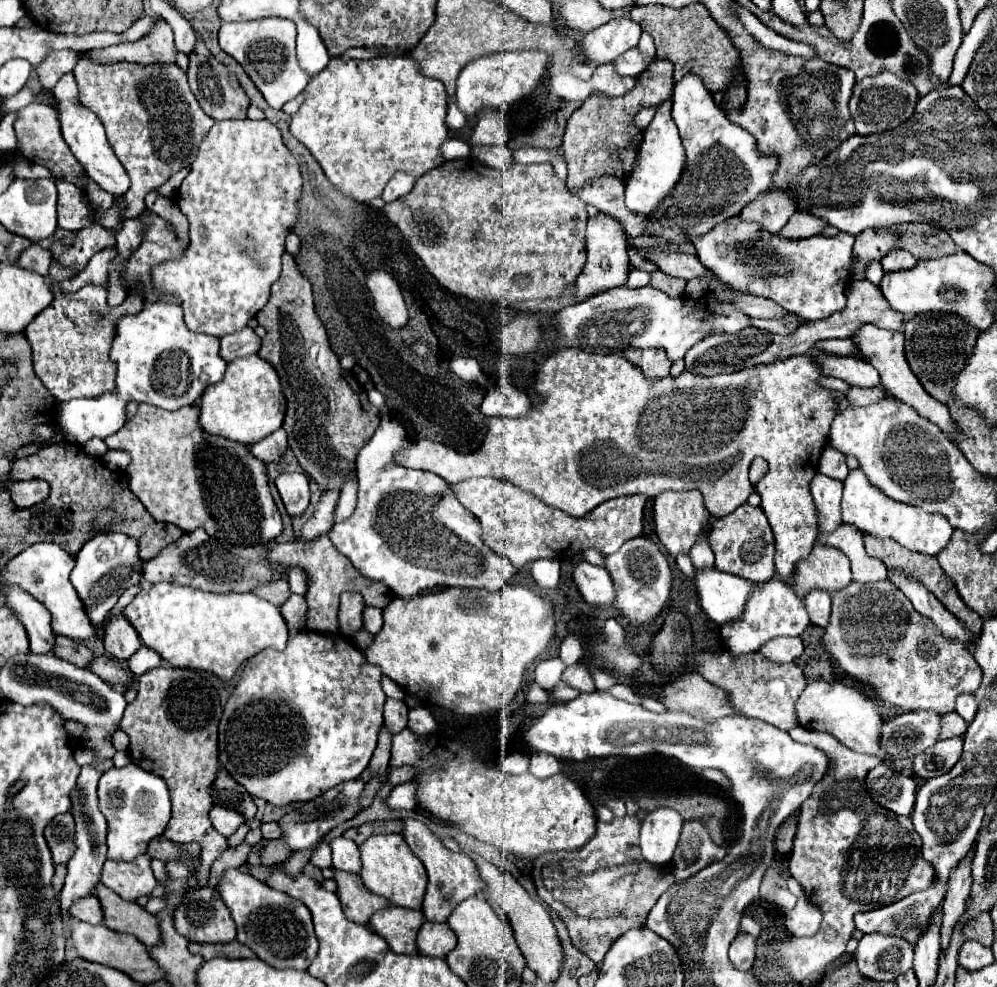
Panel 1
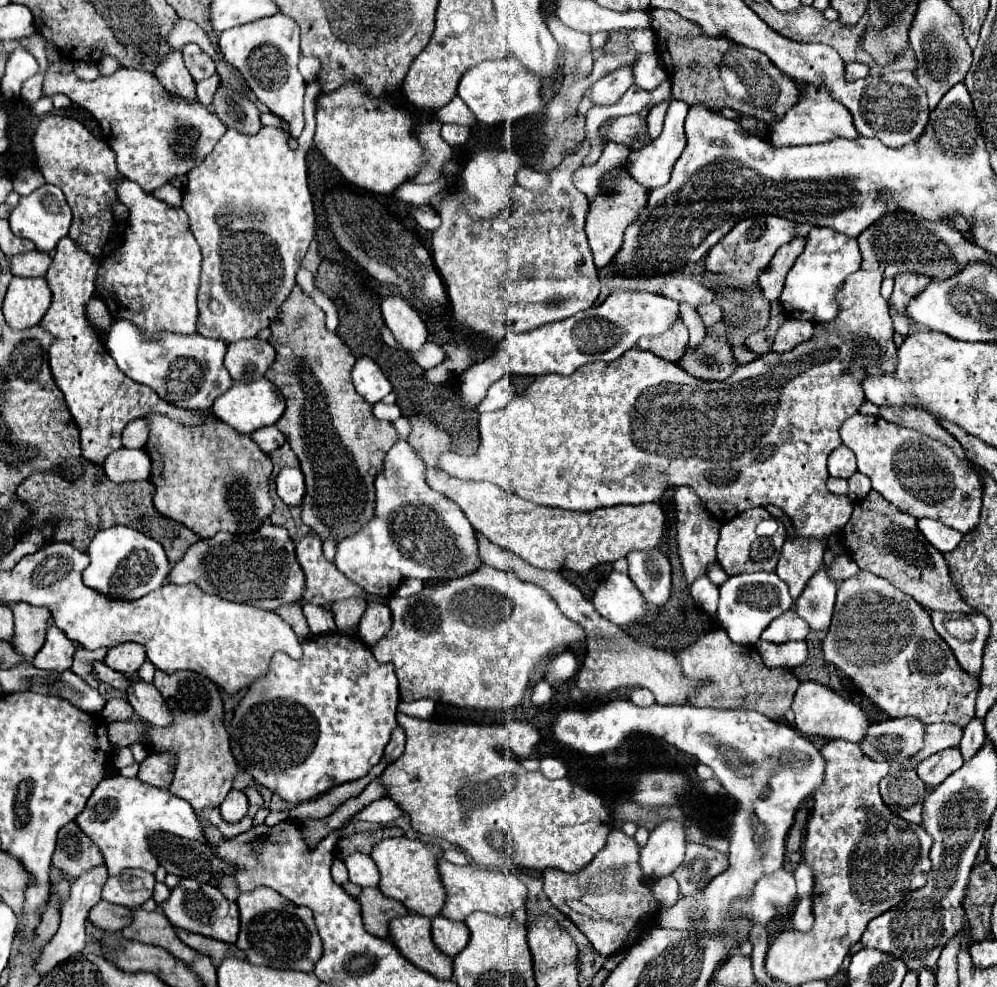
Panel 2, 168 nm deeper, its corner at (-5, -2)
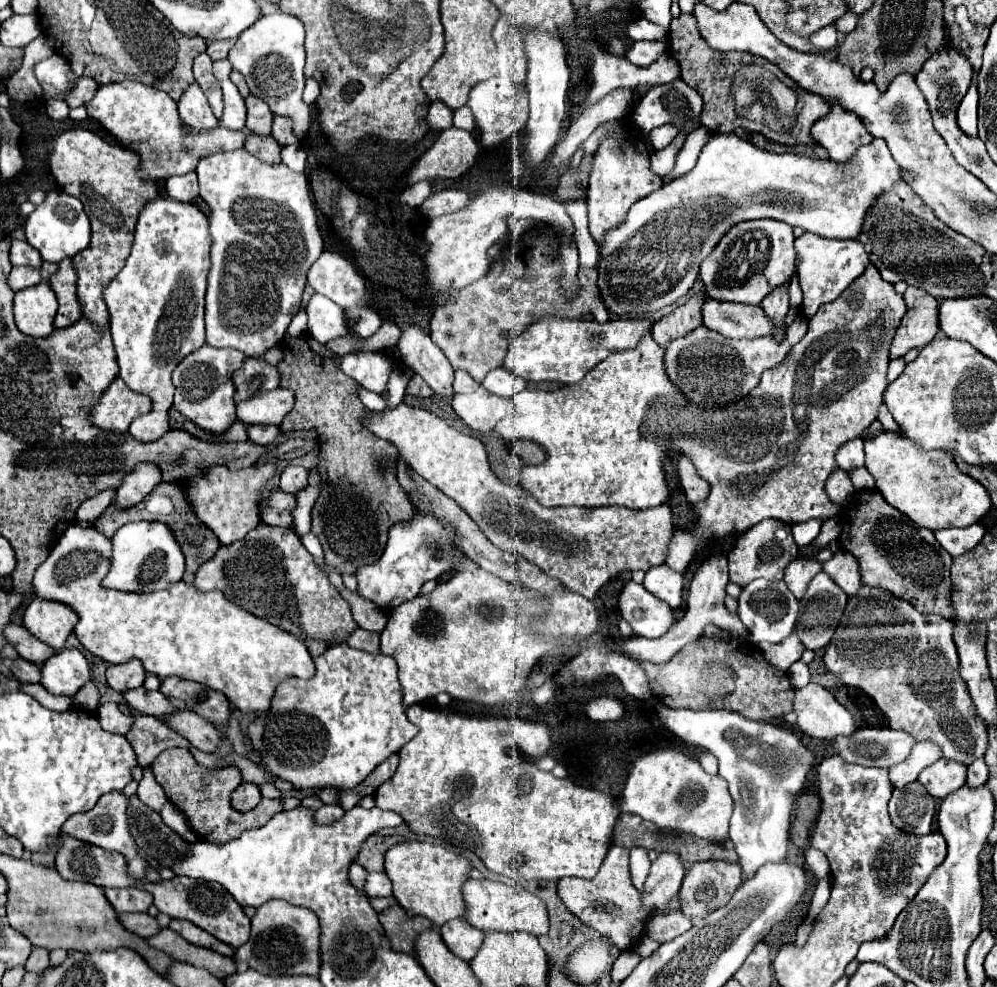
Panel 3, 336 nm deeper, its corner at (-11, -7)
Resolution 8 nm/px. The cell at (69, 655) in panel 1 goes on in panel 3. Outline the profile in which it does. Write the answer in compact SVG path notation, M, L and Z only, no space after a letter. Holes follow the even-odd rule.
M145 687L127 691L125 699L127 699L129 707L133 707L135 711L139 711L143 715L157 717L157 719L169 717L169 715L173 715L177 711L177 707L167 697L163 697L163 693L159 693L159 691L147 691Z

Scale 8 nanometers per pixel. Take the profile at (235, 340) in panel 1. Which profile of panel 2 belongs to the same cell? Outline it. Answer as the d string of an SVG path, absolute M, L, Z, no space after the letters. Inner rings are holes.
M247 338L233 342L225 354L225 368L233 380L253 382L265 374L265 370L275 360L275 350L267 340Z

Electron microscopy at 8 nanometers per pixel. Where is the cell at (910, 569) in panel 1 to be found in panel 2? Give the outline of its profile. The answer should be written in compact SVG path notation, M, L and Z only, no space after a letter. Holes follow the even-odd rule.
M875 490L855 502L851 520L843 528L843 540L847 540L847 550L861 570L887 578L893 586L915 598L927 610L975 614L975 610L963 602L957 586L953 586L943 554L933 550L933 546L925 542L917 530L917 520L897 510Z

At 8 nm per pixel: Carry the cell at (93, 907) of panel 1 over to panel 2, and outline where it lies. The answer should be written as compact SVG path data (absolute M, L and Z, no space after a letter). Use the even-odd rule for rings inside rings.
M99 900L97 906L89 910L89 922L95 928L107 930L107 932L119 932L121 928L125 928L129 924L129 916L131 916L131 910L127 910L127 922L125 922L125 908L117 904L109 904L105 900Z

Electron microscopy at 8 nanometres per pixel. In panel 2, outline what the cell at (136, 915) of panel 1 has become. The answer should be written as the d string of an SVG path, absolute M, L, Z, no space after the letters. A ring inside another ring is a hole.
M143 908L131 910L131 924L125 926L125 930L121 930L121 934L127 940L161 946L169 954L173 954L177 960L185 962L185 964L191 962L197 956L195 950L191 950L189 946L185 946L177 938L175 928L165 918L165 914L157 912L157 910L155 912L145 912Z

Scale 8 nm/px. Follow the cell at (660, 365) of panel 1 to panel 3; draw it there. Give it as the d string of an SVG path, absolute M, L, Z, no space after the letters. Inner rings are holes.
M703 291L693 293L683 305L675 307L671 313L663 315L659 321L653 323L651 333L653 339L665 347L667 343L671 343L677 337L687 335L689 331L697 329L703 323L703 315L701 315L701 307L705 303L707 295Z

